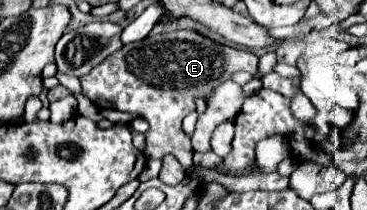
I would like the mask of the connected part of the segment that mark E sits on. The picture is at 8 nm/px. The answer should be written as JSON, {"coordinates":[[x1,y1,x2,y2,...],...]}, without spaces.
{"coordinates":[[175,30,155,36,151,34,139,42,123,46,79,80,83,92,97,108,117,108,149,122,144,150,147,158,161,160,165,154,175,154,185,168,191,168,193,148,191,140,181,130,181,120,195,112,197,98,207,100,219,84,231,80,239,70,257,76,259,58,247,50,217,44,193,30]]}

